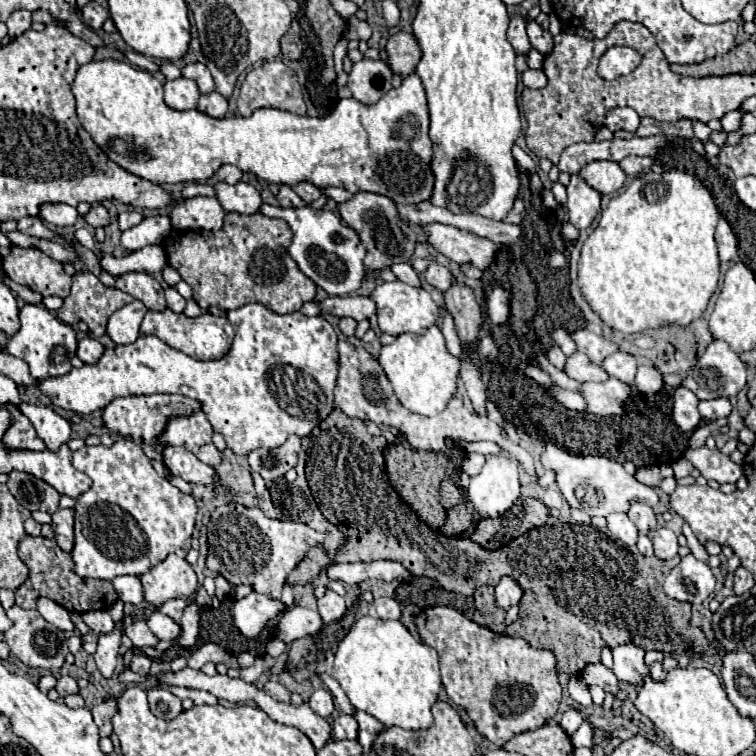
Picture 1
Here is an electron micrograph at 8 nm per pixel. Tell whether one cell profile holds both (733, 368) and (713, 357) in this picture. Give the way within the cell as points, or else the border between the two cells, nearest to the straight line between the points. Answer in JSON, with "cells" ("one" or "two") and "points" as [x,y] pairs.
{"cells":"one","points":[[723,365]]}

